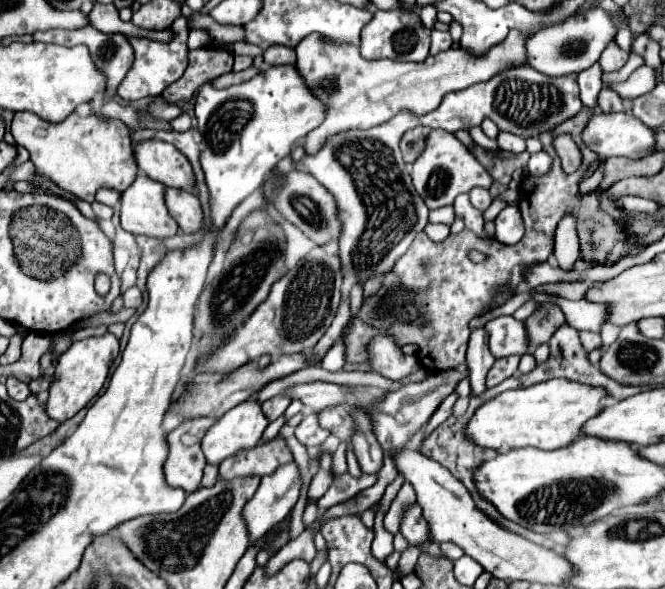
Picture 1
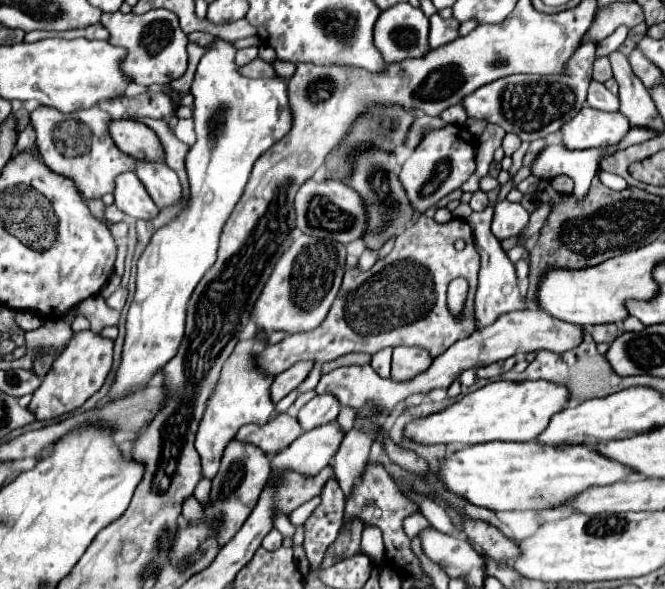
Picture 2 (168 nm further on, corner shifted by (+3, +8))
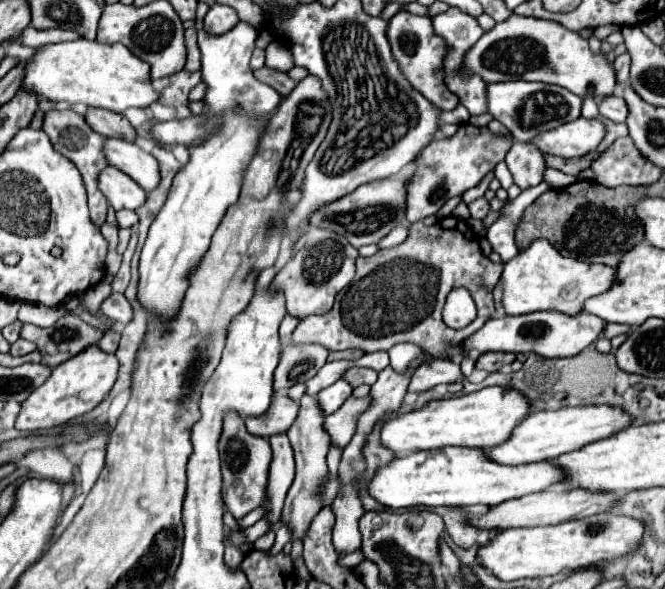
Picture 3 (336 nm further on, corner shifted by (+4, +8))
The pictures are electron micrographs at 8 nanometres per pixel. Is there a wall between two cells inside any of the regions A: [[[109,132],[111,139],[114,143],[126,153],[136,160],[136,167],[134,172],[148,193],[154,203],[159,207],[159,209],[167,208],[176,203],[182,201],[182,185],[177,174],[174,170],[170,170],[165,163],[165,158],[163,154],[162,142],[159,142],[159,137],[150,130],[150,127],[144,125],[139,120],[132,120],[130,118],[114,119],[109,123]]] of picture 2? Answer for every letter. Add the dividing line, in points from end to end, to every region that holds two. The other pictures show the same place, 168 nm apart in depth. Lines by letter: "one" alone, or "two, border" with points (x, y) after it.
A: two, border (136, 160), (150, 160), (164, 162)

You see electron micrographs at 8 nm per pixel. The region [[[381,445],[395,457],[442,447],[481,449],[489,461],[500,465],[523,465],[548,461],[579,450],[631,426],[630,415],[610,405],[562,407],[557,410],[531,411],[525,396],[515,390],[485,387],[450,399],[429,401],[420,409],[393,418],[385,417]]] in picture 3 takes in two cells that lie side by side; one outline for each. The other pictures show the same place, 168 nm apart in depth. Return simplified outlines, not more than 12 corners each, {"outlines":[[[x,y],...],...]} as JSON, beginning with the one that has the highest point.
{"outlines":[[[485,387],[385,417],[395,457],[442,447],[490,451],[531,406]],[[610,405],[530,412],[484,452],[500,465],[548,461],[631,426]]]}

